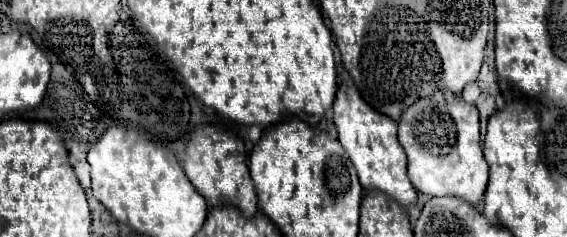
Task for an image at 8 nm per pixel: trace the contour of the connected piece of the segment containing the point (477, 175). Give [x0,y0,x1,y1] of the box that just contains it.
[398,90,488,204]

